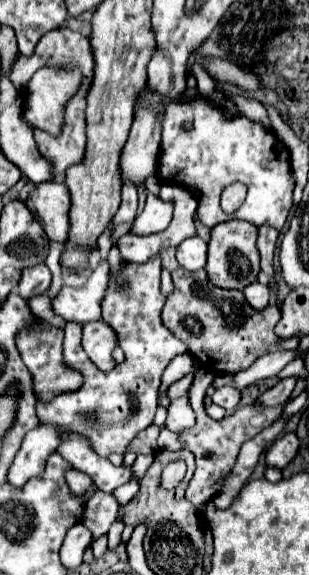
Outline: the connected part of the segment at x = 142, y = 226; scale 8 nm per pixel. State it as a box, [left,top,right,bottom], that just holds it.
[131,193,173,236]

